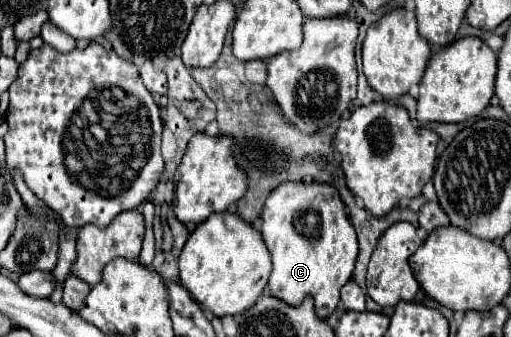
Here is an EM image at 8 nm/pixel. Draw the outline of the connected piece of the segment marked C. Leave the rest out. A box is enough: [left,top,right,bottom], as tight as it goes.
[262,183,358,319]

